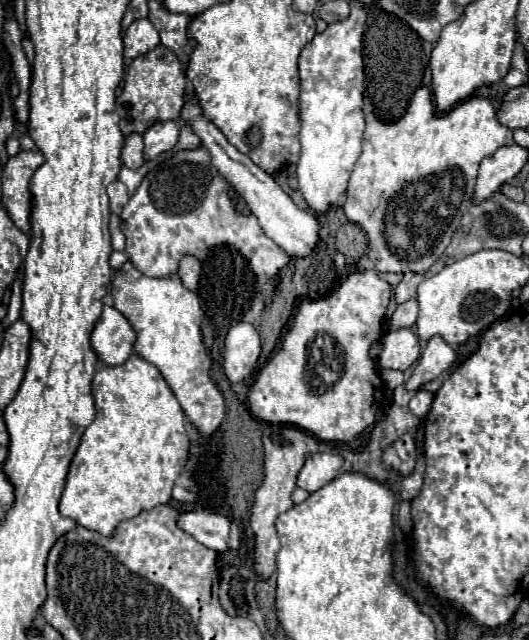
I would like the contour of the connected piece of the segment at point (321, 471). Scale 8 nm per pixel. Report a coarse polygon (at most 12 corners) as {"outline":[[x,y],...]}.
{"outline":[[317,452],[307,458],[297,486],[317,492],[341,470],[343,456]]}

